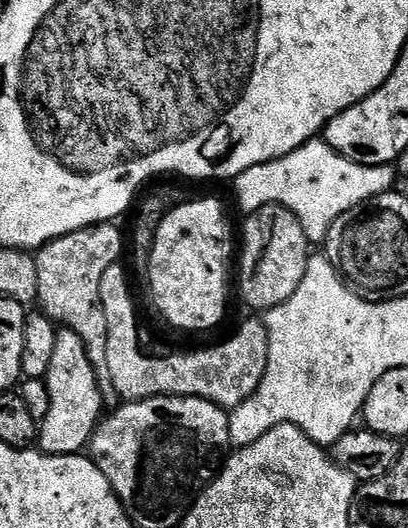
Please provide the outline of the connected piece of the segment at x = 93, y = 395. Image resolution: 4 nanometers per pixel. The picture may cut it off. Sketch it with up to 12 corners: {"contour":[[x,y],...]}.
{"contour":[[60,328],[38,448],[82,452],[105,409],[93,363]]}

